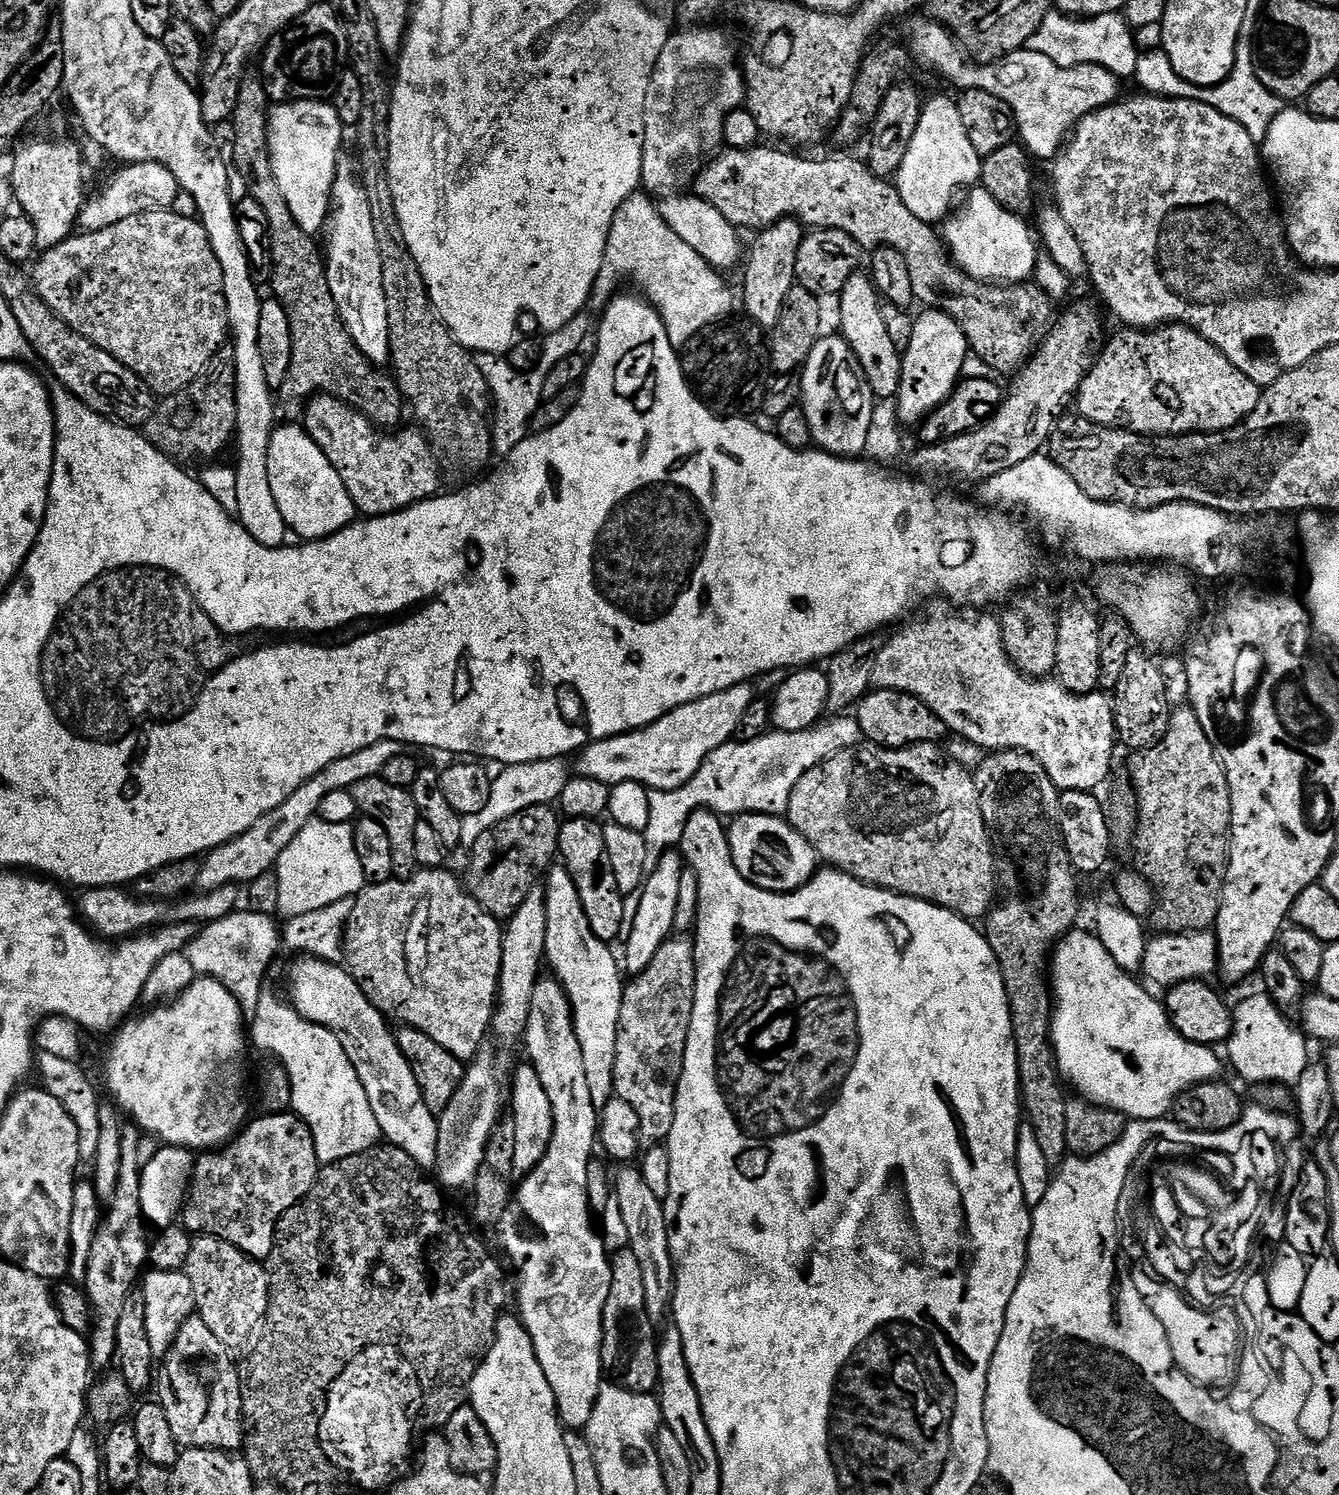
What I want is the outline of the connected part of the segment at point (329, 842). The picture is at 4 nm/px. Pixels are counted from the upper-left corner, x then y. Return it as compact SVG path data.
M319 818L310 821L298 833L298 838L282 850L274 869L278 878L279 915L284 918L310 914L338 902L347 896L356 896L365 887L362 862L354 850L353 825L334 825Z

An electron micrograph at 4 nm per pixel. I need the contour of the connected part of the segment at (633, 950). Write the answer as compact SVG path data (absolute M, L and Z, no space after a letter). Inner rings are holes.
M676 850L665 852L659 860L655 861L654 867L649 871L644 886L639 891L640 901L638 902L638 914L634 917L634 931L630 933L630 938L622 944L624 947L622 964L627 971L629 968L629 973L635 974L646 970L654 954L658 954L660 947L673 935L674 910L678 910L678 882L681 871L682 857Z

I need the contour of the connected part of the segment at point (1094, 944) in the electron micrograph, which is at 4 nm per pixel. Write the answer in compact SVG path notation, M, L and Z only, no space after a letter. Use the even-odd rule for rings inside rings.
M1073 930L1067 936L1061 936L1050 956L1050 996L1054 1001L1050 1008L1052 1048L1056 1052L1056 1064L1060 1067L1061 1077L1071 1087L1073 1084L1080 1091L1077 1093L1083 1099L1090 1101L1091 1104L1100 1104L1103 1108L1113 1108L1133 1120L1163 1120L1171 1113L1173 1104L1183 1094L1185 1088L1192 1088L1195 1084L1203 1084L1206 1080L1217 1079L1221 1075L1219 1073L1220 1060L1212 1053L1215 1051L1209 1045L1195 1044L1182 1038L1182 1034L1178 1034L1178 1030L1174 1030L1168 1017L1168 1010L1163 1003L1159 999L1155 1000L1136 981L1137 977L1133 973L1122 970L1122 966L1118 966L1118 962L1114 962L1114 958L1110 958L1110 950L1106 950L1106 946L1102 946L1099 936L1091 931L1088 931L1089 933L1080 931Z

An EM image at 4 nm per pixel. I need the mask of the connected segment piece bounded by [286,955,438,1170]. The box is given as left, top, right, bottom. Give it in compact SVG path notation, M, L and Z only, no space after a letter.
M312 955L296 958L288 972L286 996L302 1018L318 1026L326 1026L326 1030L333 1032L338 1042L342 1042L342 1050L346 1050L346 1058L350 1058L362 1082L362 1090L366 1090L366 1098L370 1098L370 1110L374 1110L374 1118L378 1118L381 1137L391 1147L410 1154L422 1170L435 1169L437 1113L426 1106L418 1078L414 1078L410 1062L406 1062L398 1046L396 1032L388 1029L389 1021L373 1006L370 998L366 998L347 967Z

